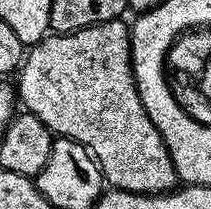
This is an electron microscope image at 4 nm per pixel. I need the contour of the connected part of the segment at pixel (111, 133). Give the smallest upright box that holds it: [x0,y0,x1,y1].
[16,19,179,193]

